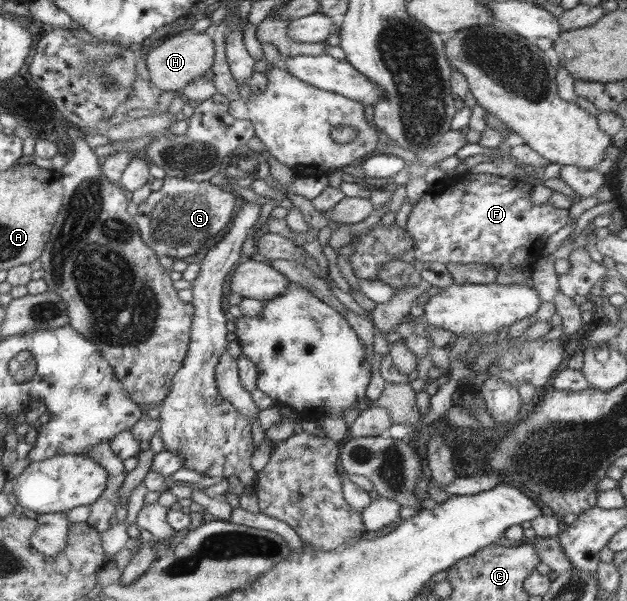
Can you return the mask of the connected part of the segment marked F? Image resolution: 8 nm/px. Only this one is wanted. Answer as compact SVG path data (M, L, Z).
M483 168L479 173L467 172L457 183L445 186L438 183L424 193L415 203L408 216L406 231L414 237L412 248L420 263L479 263L493 267L497 273L511 274L518 270L532 271L534 264L542 257L547 239L569 222L569 210L547 204L535 205L531 202L534 185L524 179L514 180L498 176Z

